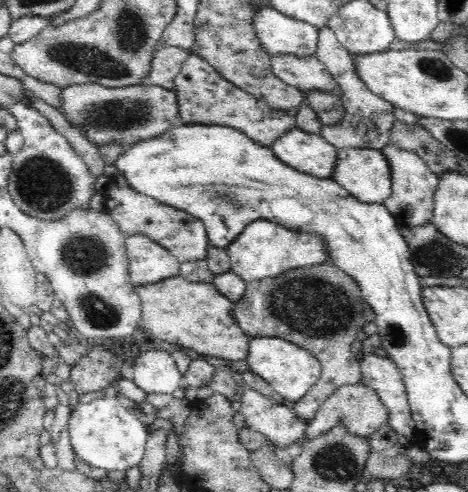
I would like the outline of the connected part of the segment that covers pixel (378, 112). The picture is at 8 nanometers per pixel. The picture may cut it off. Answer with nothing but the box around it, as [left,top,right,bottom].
[315,27,395,149]

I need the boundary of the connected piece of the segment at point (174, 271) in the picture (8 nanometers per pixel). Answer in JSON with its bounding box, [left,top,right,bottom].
[125,235,181,287]

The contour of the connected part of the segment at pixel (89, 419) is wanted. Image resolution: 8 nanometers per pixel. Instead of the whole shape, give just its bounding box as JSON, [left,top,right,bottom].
[68,396,149,471]

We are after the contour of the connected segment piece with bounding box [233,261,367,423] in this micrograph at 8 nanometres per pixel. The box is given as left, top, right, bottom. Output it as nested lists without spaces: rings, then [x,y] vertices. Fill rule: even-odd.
[[[330,261],[290,269],[275,277],[263,278],[259,281],[247,281],[246,292],[240,297],[240,300],[235,302],[233,310],[234,318],[240,328],[251,337],[276,337],[296,342],[298,346],[313,353],[320,361],[321,378],[301,400],[296,401],[293,412],[297,418],[302,418],[305,422],[310,423],[332,394],[342,386],[361,382],[360,358],[358,354],[352,353],[351,344],[356,340],[358,332],[363,330],[367,321],[363,317],[364,303],[358,283]]]

